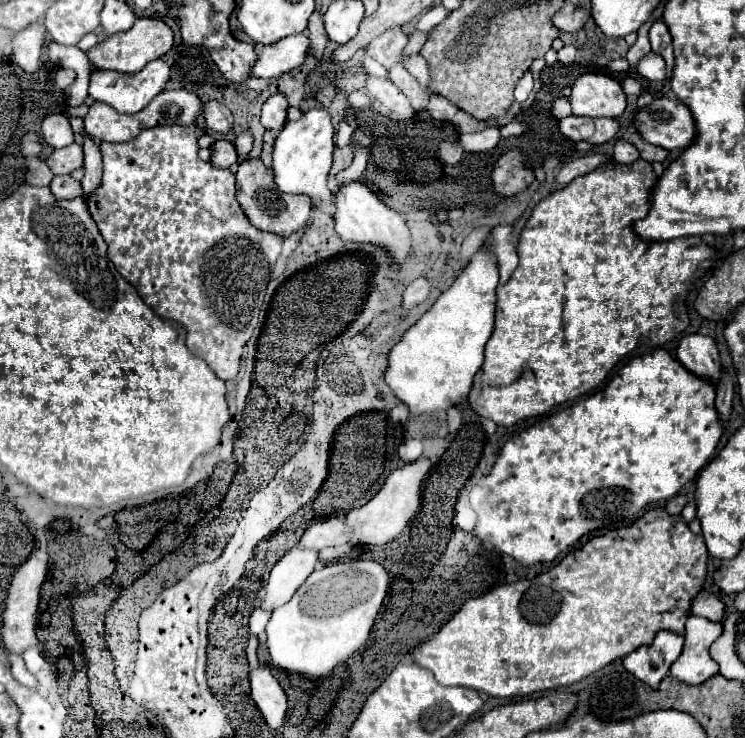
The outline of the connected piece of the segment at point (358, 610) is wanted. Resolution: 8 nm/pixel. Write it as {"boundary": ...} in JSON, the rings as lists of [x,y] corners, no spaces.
{"boundary":[[[341,560],[315,570],[295,596],[285,606],[277,608],[267,622],[267,648],[273,666],[309,678],[327,676],[369,640],[389,580],[389,572],[371,560]]]}

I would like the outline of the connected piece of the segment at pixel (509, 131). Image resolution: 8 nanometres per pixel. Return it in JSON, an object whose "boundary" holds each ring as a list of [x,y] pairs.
{"boundary":[[[513,121],[499,129],[499,132],[502,138],[507,138],[510,136],[520,136],[530,129],[531,127],[525,123]]]}

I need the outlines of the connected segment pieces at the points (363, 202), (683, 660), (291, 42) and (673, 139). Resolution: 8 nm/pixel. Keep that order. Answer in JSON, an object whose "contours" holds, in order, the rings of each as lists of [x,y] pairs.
{"contours":[[[[353,180],[345,186],[339,186],[335,192],[335,232],[343,238],[343,240],[351,240],[351,242],[371,242],[377,246],[385,246],[391,256],[395,258],[395,262],[403,262],[403,258],[409,254],[411,250],[411,240],[409,240],[409,228],[403,220],[401,214],[397,214],[395,210],[391,210],[371,188],[367,188],[361,180]]],[[[689,616],[681,656],[671,664],[671,676],[685,684],[701,684],[719,672],[709,656],[709,646],[721,636],[723,624],[701,616]]],[[[293,34],[277,44],[267,44],[259,52],[257,62],[251,68],[251,76],[255,78],[275,78],[283,72],[289,72],[303,64],[309,48],[309,38],[305,34]]],[[[669,98],[653,100],[651,106],[639,108],[633,114],[633,126],[637,128],[637,132],[641,134],[643,140],[647,140],[647,142],[651,142],[655,146],[661,146],[665,150],[683,150],[695,140],[693,116],[691,116],[689,108],[683,106],[681,100],[669,100]]]]}

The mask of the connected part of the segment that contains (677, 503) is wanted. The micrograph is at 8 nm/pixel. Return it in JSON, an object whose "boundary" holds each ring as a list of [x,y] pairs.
{"boundary":[[[675,496],[675,498],[671,498],[671,500],[667,502],[665,512],[667,512],[669,516],[675,516],[675,514],[679,514],[679,512],[683,510],[685,504],[687,504],[687,496]]]}

